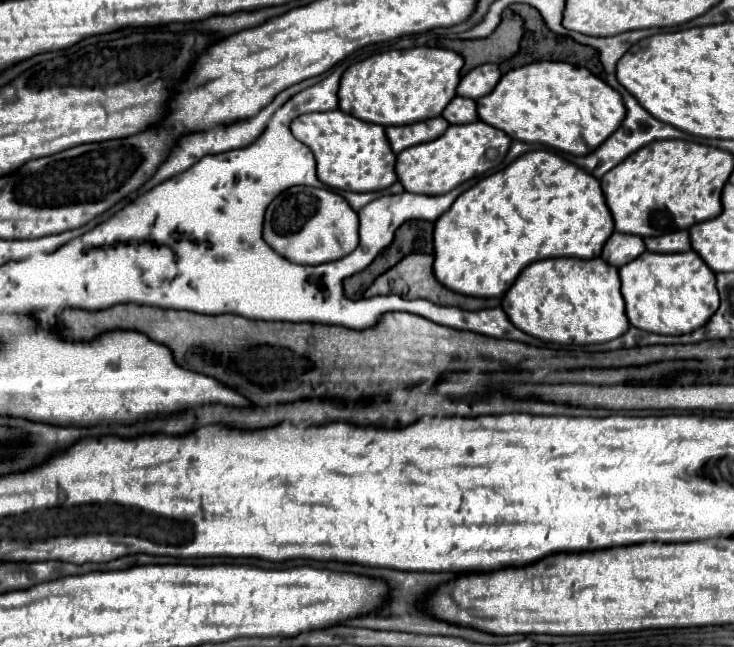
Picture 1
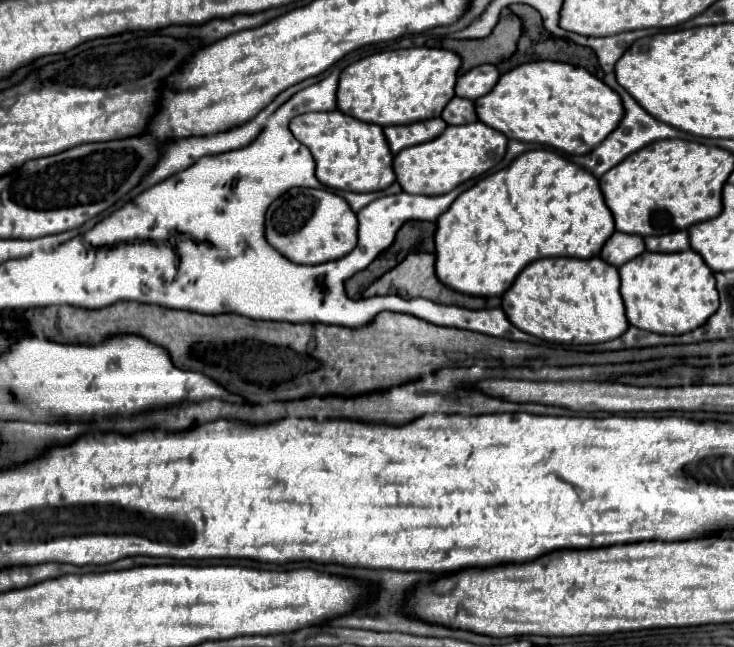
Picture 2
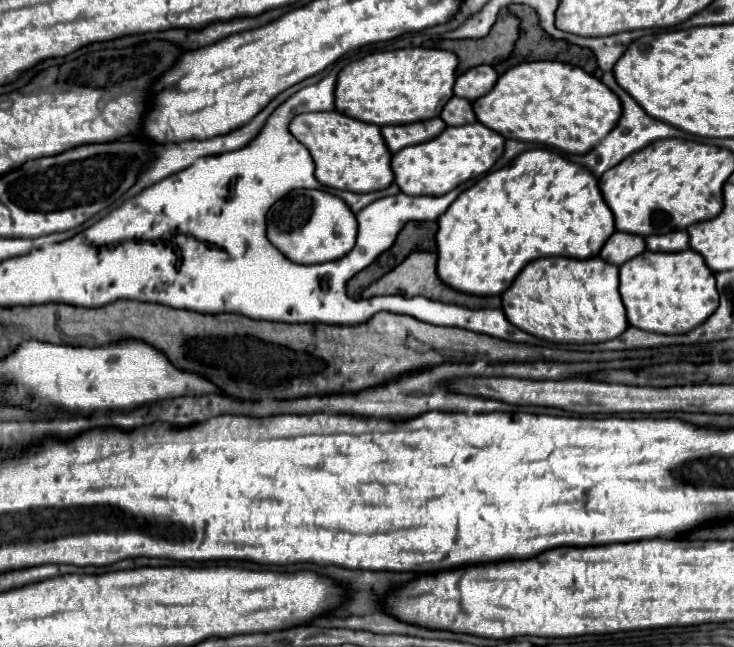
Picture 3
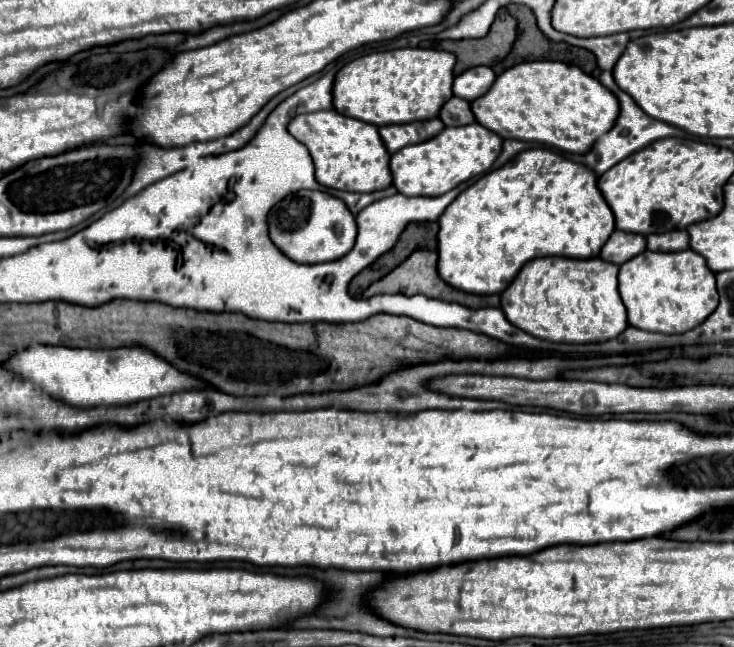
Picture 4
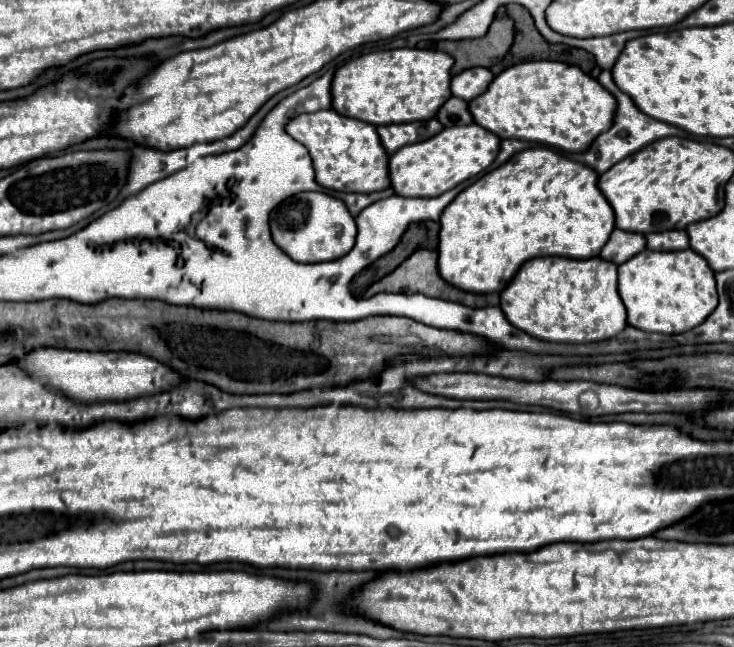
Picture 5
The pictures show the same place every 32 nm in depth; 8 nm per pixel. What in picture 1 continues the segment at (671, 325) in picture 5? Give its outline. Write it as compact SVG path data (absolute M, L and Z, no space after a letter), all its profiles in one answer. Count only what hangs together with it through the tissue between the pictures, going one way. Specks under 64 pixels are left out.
M644 252L620 268L626 316L632 326L654 334L688 334L702 328L718 308L714 272L696 252Z

